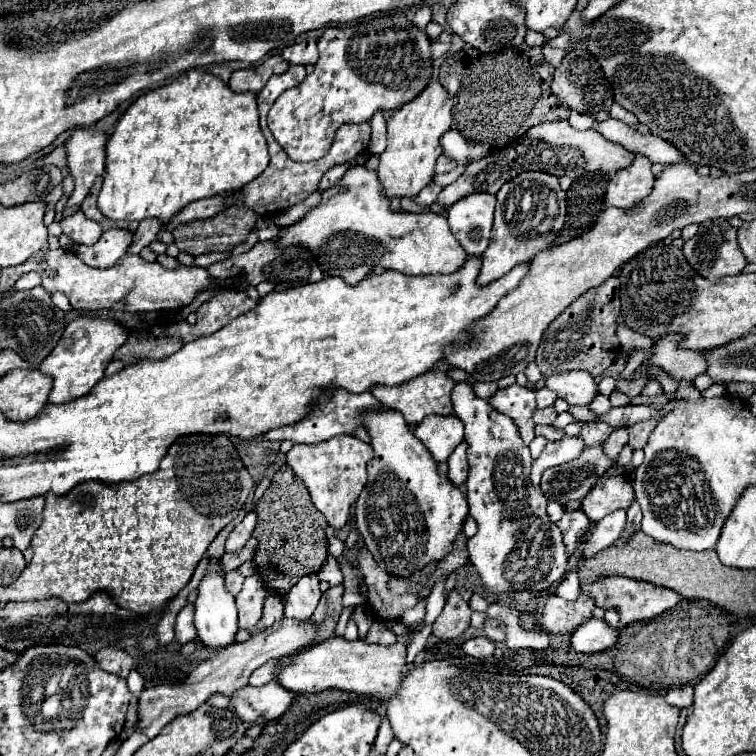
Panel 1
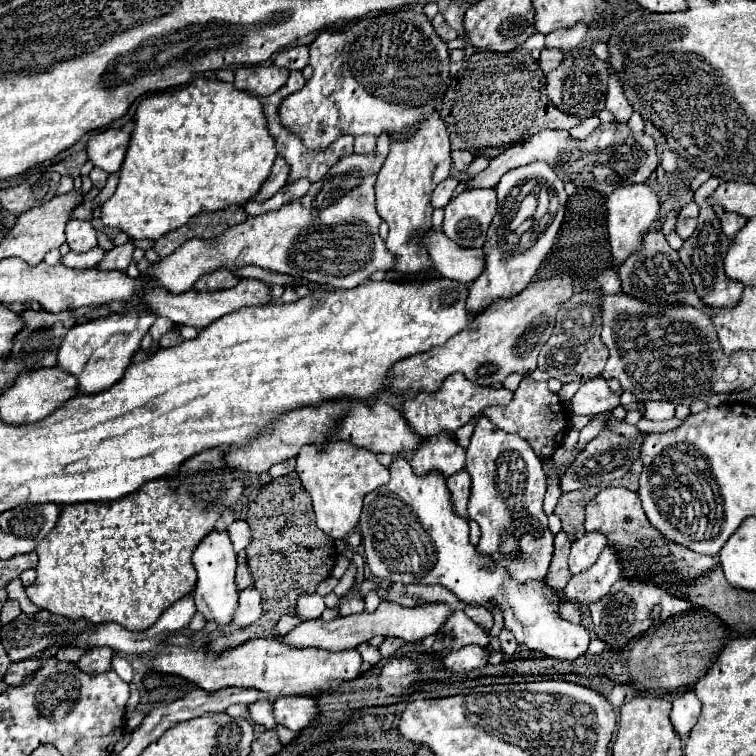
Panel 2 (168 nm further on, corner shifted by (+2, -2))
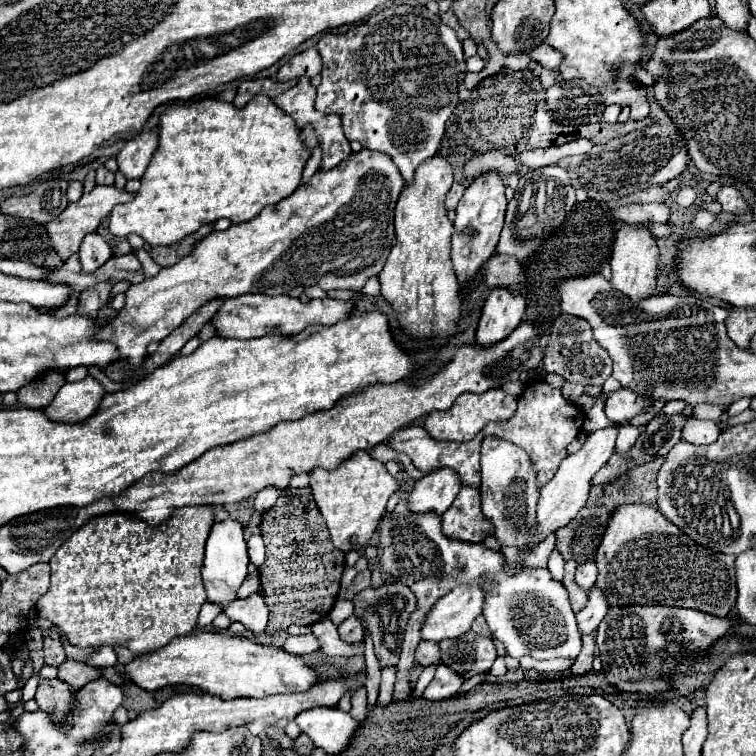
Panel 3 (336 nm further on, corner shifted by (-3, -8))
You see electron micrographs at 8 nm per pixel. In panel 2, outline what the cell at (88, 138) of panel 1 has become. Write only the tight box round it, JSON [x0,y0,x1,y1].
[86,130,130,174]

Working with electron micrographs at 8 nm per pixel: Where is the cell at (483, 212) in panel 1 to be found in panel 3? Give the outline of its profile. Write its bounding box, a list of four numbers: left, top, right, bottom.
[451,172,507,288]

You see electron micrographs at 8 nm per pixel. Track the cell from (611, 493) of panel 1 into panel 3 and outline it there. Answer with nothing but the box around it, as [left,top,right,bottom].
[595,504,737,618]

